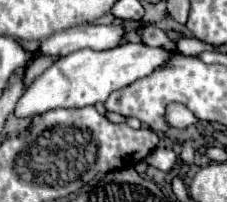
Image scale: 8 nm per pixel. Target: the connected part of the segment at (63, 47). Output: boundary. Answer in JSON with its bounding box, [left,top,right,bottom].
[40,24,126,56]

